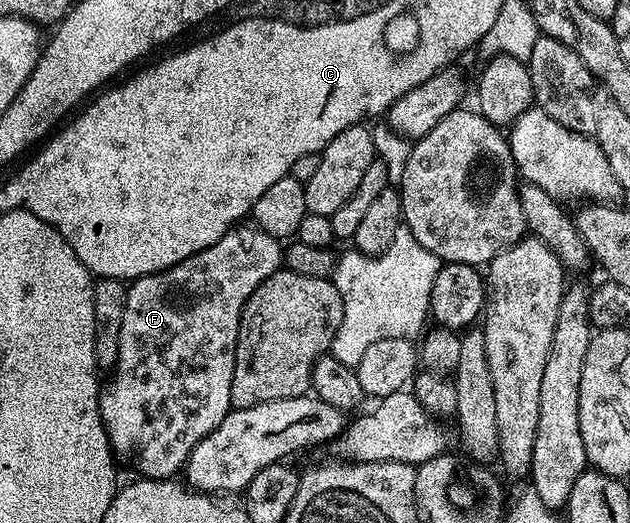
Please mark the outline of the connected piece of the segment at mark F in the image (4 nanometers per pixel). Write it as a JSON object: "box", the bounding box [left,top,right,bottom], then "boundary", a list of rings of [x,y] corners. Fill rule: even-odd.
{"box":[100,221,284,479],"boundary":[[[244,221],[231,227],[221,239],[214,241],[214,245],[186,257],[178,265],[168,267],[165,271],[159,271],[157,275],[144,275],[129,286],[126,297],[126,313],[122,315],[122,333],[120,334],[116,366],[111,372],[112,380],[109,383],[105,382],[100,389],[100,416],[108,434],[108,444],[112,446],[113,452],[117,456],[136,455],[136,467],[140,470],[141,476],[150,479],[171,479],[179,476],[179,471],[181,474],[185,470],[190,453],[198,445],[198,441],[202,441],[211,431],[218,429],[220,422],[226,418],[229,411],[233,410],[230,401],[230,385],[234,381],[236,342],[240,332],[242,309],[246,305],[250,293],[254,293],[254,289],[258,289],[258,285],[262,285],[262,281],[266,281],[266,277],[281,270],[283,262],[284,247],[281,240],[266,233],[261,227],[256,226],[255,222]]]}

